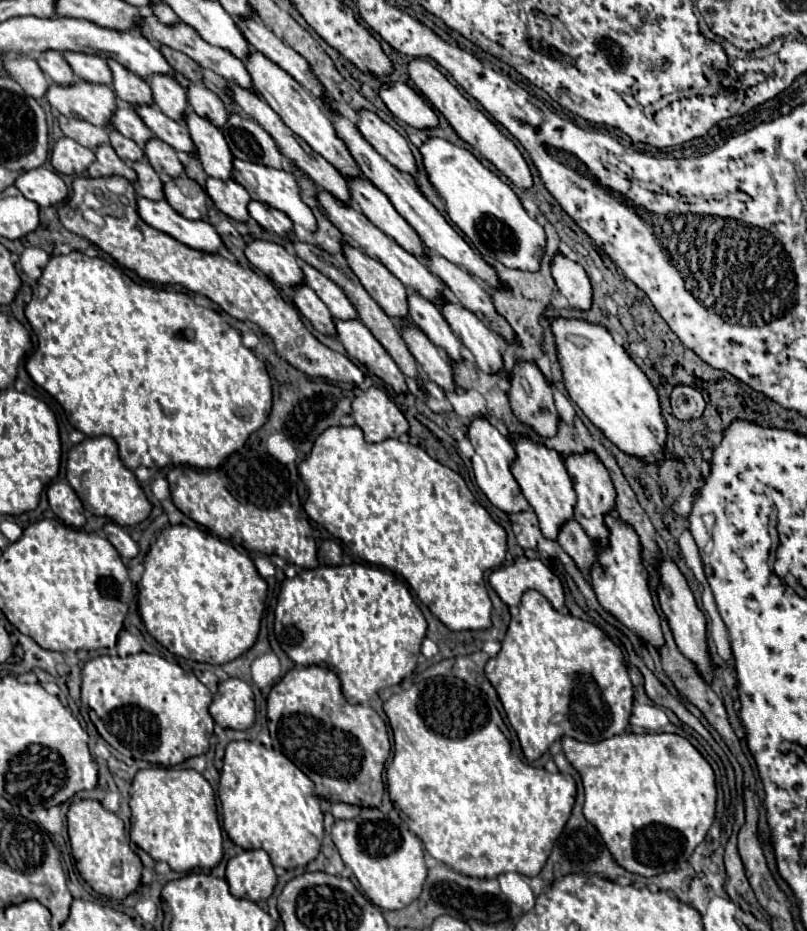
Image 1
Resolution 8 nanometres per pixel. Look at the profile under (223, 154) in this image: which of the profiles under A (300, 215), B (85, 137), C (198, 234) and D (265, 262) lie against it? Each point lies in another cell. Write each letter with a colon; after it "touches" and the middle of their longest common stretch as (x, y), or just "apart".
A: touches (231, 167)
B: apart
C: apart
D: apart

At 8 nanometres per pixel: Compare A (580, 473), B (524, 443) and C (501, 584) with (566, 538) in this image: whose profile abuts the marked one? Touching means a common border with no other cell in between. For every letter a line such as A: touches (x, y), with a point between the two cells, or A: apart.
A: touches (582, 528)
B: touches (560, 526)
C: apart

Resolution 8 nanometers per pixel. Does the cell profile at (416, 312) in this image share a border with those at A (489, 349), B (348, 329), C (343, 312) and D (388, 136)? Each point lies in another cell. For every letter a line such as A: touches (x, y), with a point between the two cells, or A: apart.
A: touches (451, 328)
B: apart
C: apart
D: apart

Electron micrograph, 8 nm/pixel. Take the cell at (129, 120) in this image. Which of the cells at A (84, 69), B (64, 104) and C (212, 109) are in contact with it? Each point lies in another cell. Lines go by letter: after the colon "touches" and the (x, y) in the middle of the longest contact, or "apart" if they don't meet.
A: apart
B: touches (110, 115)
C: apart

